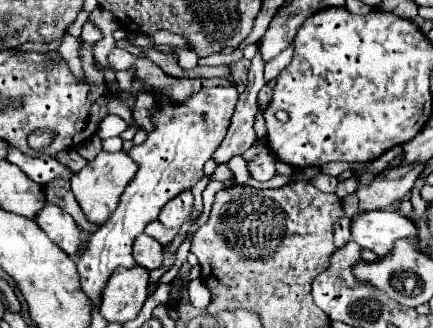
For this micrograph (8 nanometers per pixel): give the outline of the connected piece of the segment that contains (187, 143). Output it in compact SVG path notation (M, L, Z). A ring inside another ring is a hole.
M231 86L201 88L183 102L159 104L151 110L151 124L155 126L155 130L147 134L147 140L143 144L133 146L127 152L139 166L133 184L125 188L119 206L109 222L105 222L101 230L91 236L89 248L77 260L81 290L91 300L91 306L101 304L105 284L117 268L131 268L133 264L137 264L133 262L131 254L133 240L149 222L157 220L165 202L173 200L177 194L181 194L181 190L191 190L203 178L203 164L213 156L221 140L225 138L237 104L237 96L237 90Z

